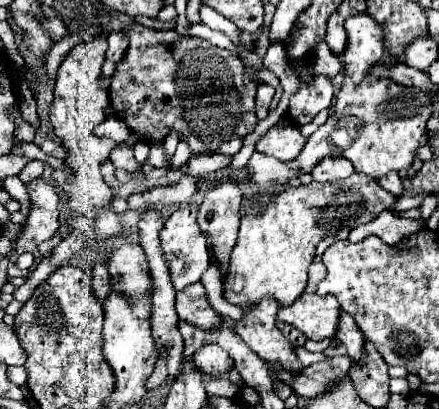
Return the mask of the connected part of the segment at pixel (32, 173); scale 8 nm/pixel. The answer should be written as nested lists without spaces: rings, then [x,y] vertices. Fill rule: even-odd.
[[[32,160],[32,162],[28,162],[28,164],[24,166],[24,170],[22,170],[18,176],[20,176],[20,180],[22,180],[24,184],[28,184],[30,180],[38,178],[42,172],[44,172],[44,162],[36,162],[36,160]]]

